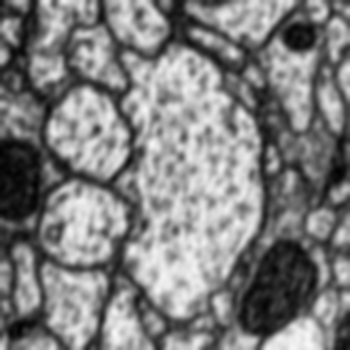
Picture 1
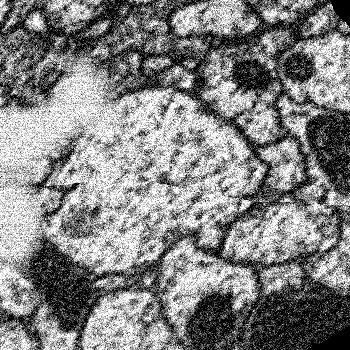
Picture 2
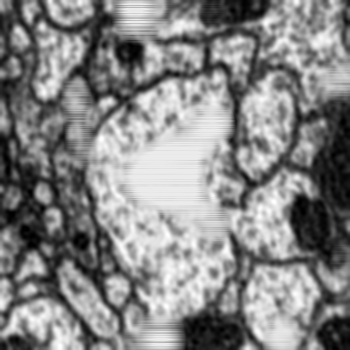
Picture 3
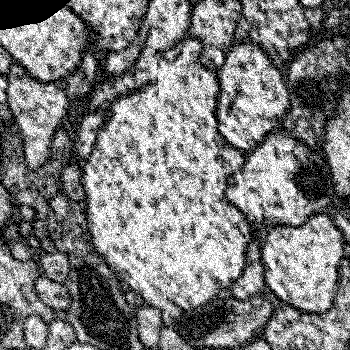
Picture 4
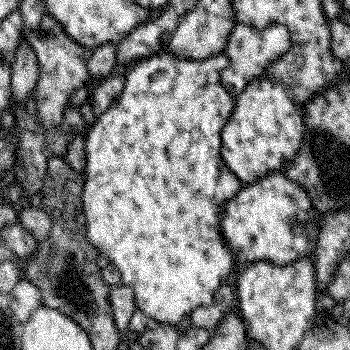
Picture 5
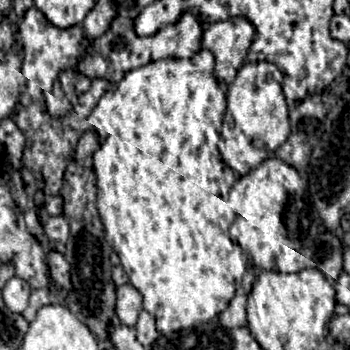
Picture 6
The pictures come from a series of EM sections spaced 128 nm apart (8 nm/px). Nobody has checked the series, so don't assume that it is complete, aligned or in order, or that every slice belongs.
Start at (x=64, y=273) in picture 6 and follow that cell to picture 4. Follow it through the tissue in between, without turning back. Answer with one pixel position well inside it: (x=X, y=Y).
(x=51, y=294)

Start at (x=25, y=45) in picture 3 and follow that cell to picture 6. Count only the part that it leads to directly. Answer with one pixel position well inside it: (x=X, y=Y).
(x=2, y=33)

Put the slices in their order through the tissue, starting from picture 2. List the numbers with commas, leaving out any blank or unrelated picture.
2, 3, 6, 4, 5, 1

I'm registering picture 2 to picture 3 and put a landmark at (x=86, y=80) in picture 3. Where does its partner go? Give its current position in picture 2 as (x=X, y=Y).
(x=204, y=51)

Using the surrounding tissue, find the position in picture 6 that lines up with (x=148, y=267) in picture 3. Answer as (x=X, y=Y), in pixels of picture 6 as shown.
(x=159, y=276)

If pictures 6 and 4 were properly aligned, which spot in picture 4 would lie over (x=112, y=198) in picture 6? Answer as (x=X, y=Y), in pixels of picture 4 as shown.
(x=106, y=220)

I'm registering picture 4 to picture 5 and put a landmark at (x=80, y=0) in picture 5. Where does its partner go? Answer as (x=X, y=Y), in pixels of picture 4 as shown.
(x=44, y=40)

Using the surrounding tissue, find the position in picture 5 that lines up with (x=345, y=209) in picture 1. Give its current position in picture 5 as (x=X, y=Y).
(x=4, y=209)

